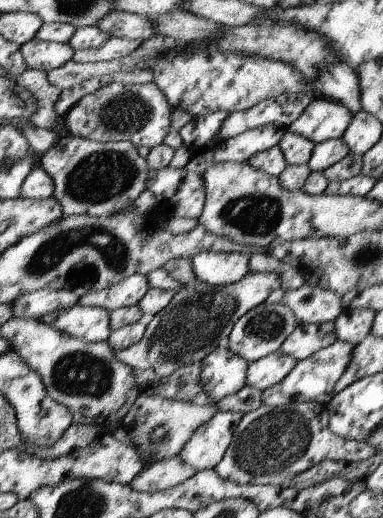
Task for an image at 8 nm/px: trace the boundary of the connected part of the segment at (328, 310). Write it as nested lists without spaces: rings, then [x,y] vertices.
[[[304,283],[293,290],[274,290],[266,302],[288,306],[299,325],[321,324],[333,322],[342,312],[340,298],[341,294]]]

